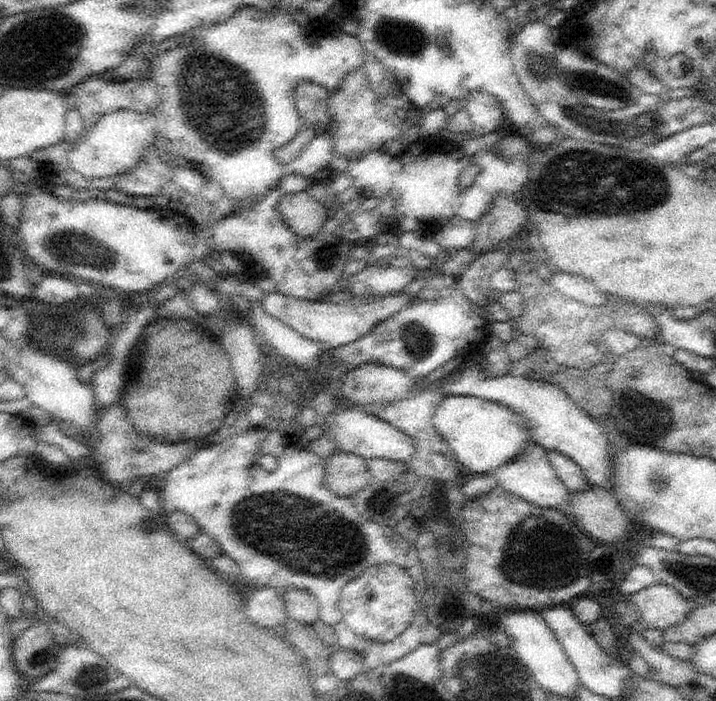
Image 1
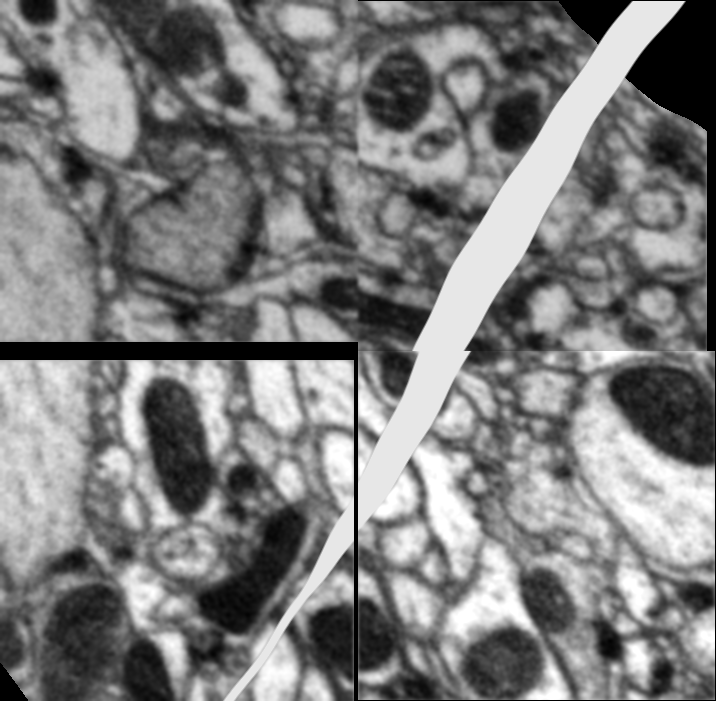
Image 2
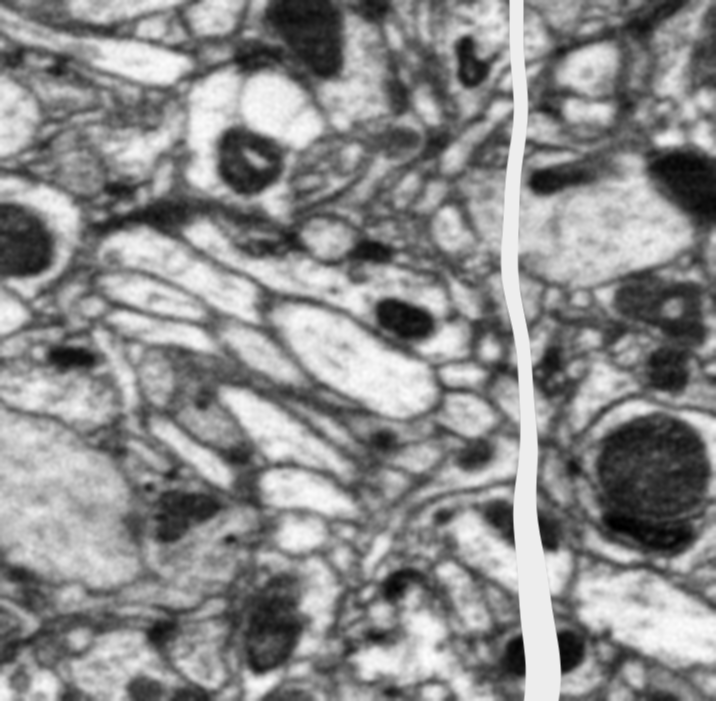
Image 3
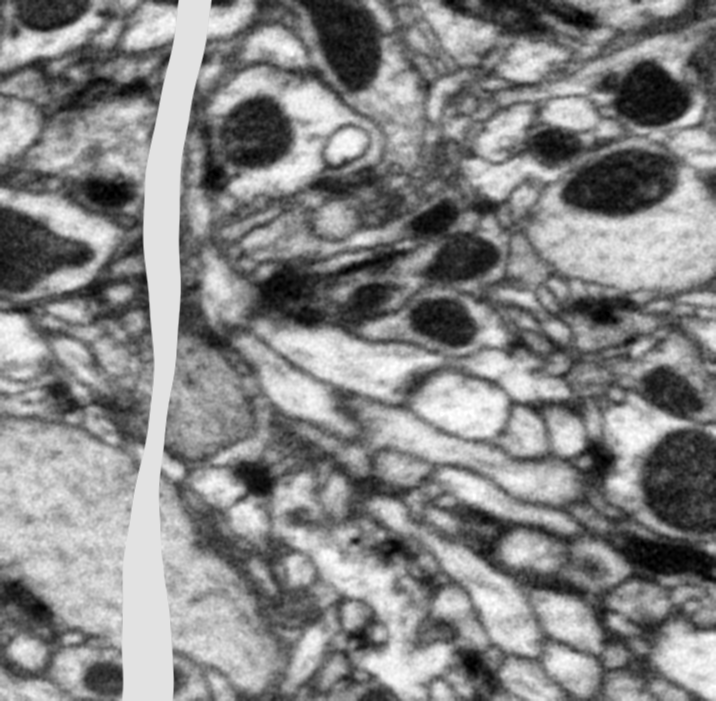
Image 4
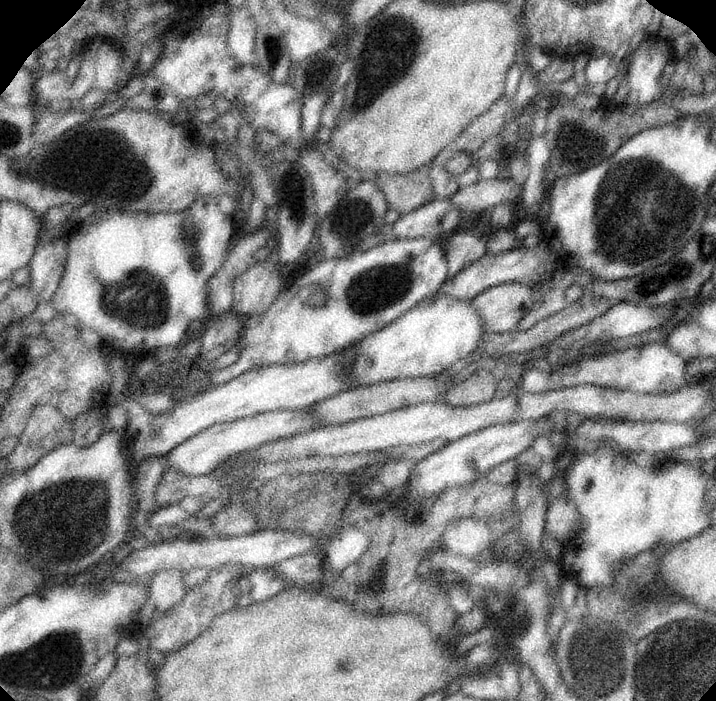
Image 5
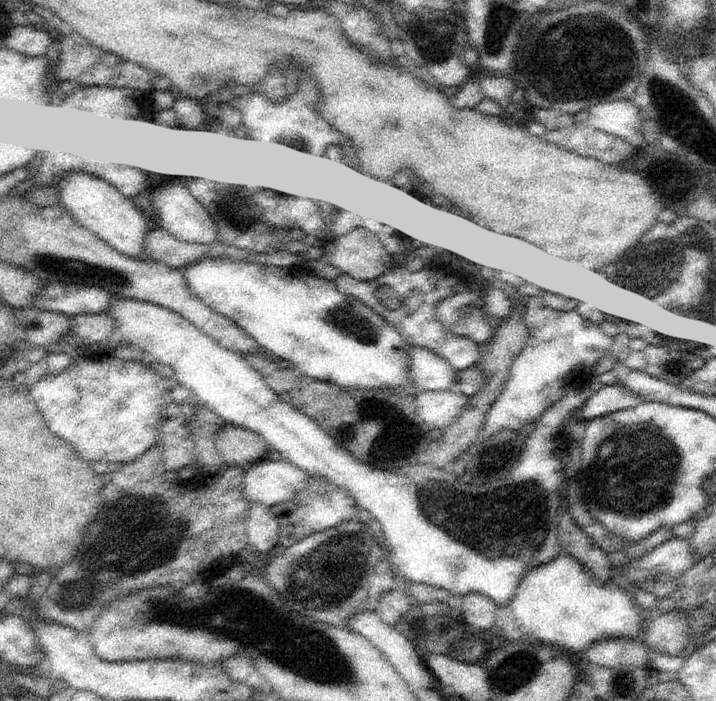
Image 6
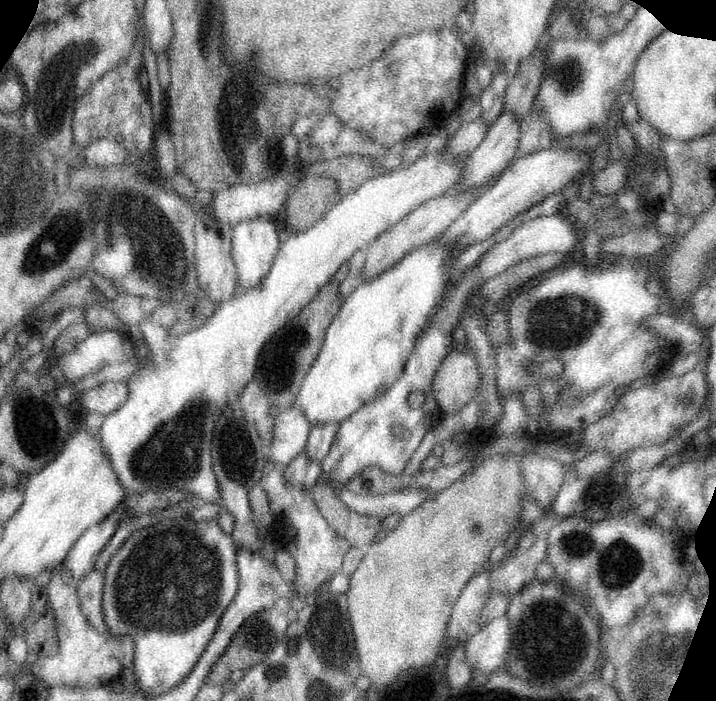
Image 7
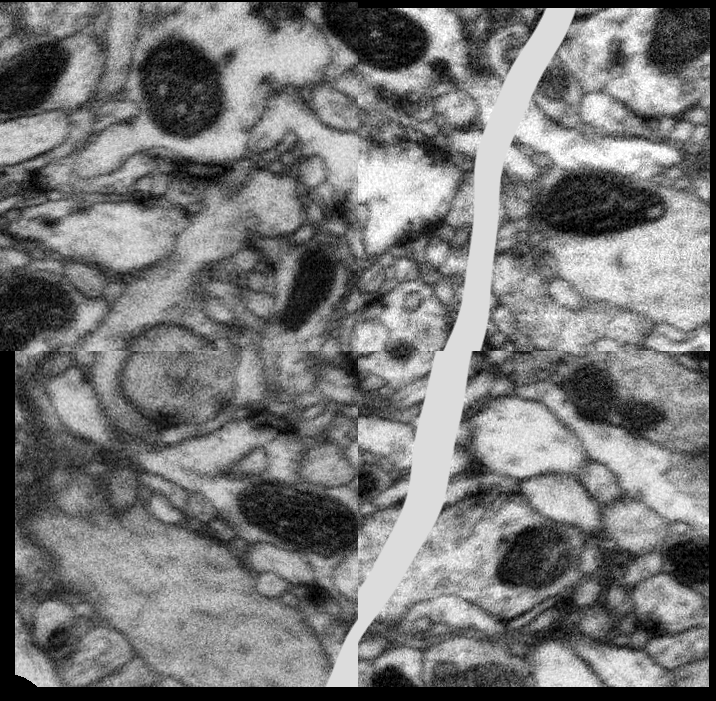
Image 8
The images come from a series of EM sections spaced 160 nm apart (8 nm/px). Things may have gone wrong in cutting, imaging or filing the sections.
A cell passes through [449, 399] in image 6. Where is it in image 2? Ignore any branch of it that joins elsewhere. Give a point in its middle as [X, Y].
[404, 544]

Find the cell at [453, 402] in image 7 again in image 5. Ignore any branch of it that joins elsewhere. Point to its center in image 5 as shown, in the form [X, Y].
[256, 290]

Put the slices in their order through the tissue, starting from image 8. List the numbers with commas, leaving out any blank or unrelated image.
8, 1, 2, 4, 5, 3, 7, 6

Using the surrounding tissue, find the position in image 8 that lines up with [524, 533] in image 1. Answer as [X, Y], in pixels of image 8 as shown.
[532, 532]

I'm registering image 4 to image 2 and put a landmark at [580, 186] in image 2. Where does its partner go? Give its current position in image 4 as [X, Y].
[399, 75]

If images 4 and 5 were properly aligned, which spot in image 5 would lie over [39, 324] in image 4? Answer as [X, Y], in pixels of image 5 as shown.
[143, 555]

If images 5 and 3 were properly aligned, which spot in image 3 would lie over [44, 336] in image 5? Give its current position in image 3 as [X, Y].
[145, 106]

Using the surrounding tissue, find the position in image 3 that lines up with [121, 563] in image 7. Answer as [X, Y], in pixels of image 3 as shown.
[646, 515]

